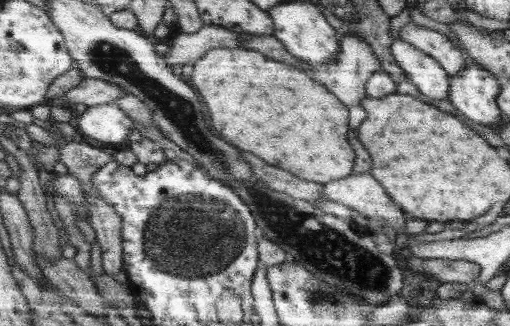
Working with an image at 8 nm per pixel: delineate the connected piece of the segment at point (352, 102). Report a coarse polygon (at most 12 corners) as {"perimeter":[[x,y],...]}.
{"perimeter":[[342,35],[342,51],[323,65],[324,85],[366,121],[360,99],[383,65],[362,37]]}

